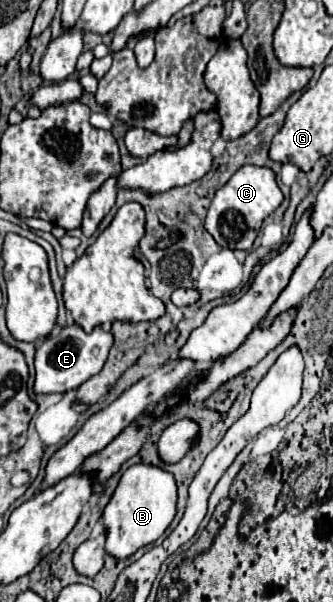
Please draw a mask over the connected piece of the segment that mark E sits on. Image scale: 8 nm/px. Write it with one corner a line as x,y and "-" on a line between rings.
76,322
66,326
54,326
52,334
38,340
36,348
36,394
52,394
52,392
68,392
78,388
82,382
98,374
108,358
108,352
114,344
112,332
106,332
102,326
96,326
92,334
84,334

